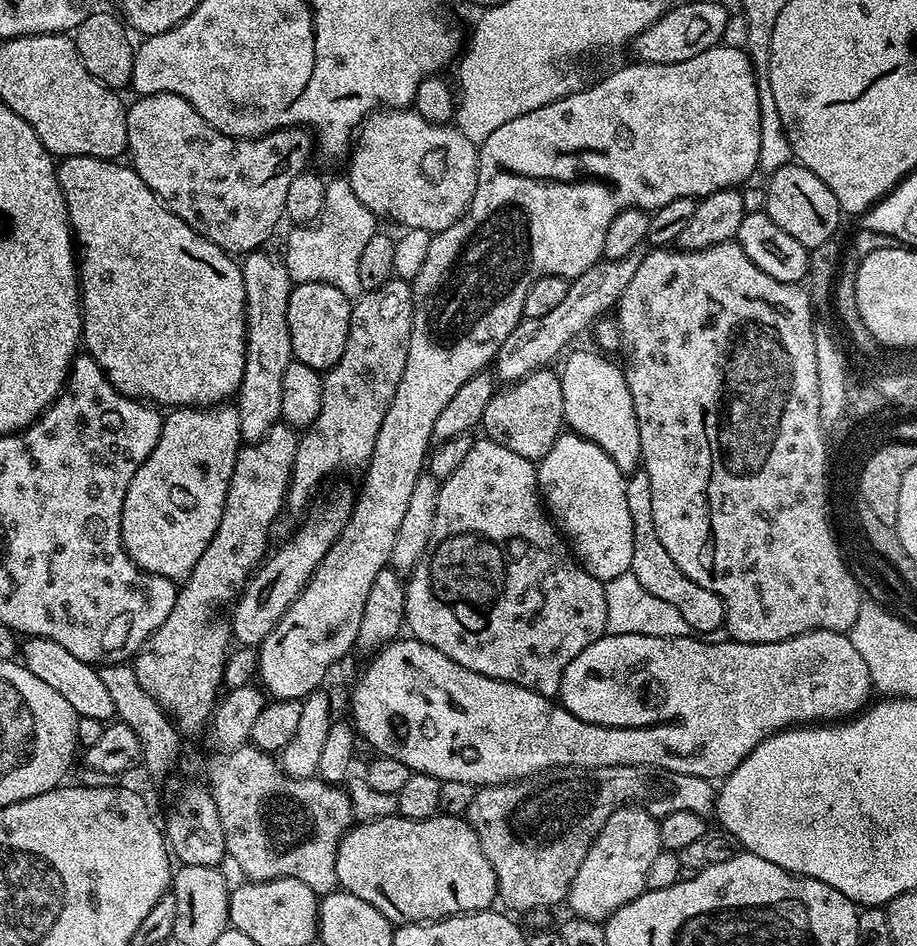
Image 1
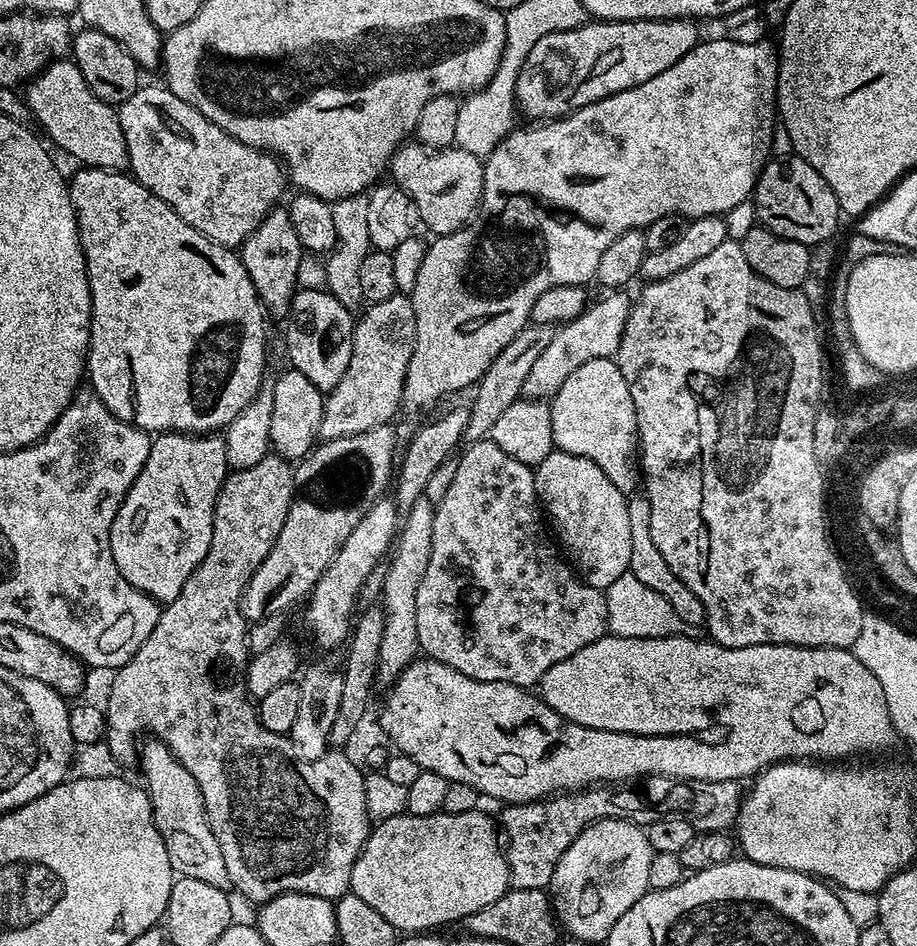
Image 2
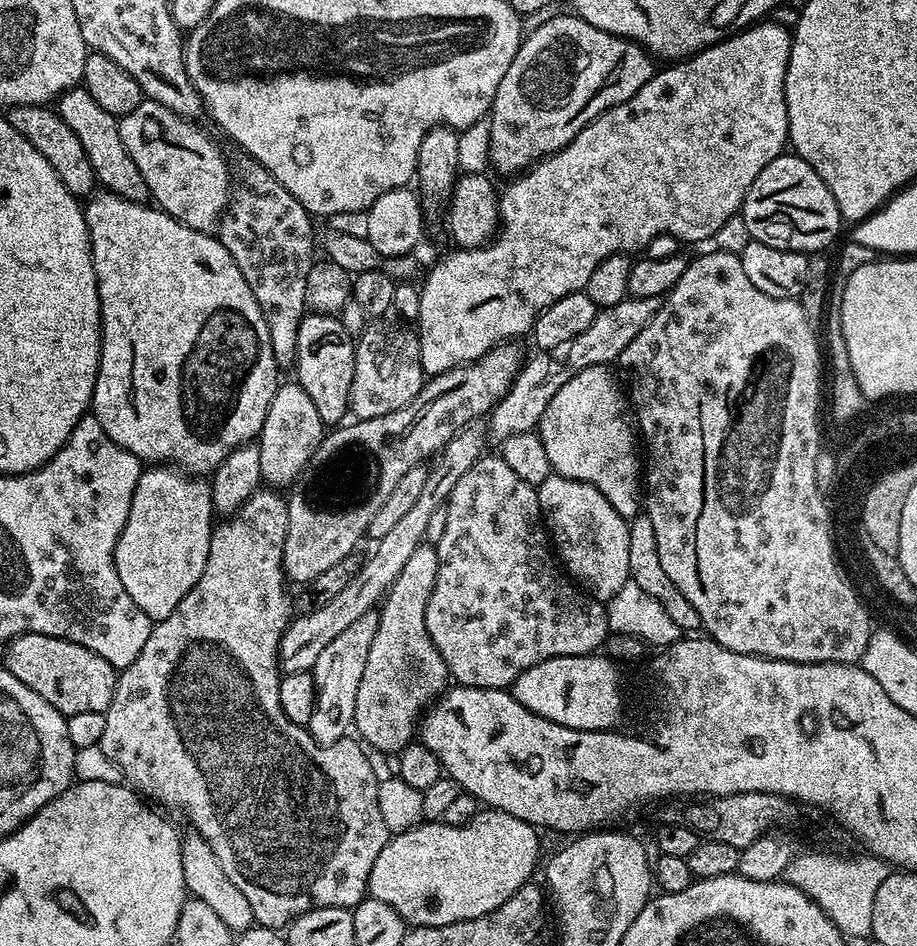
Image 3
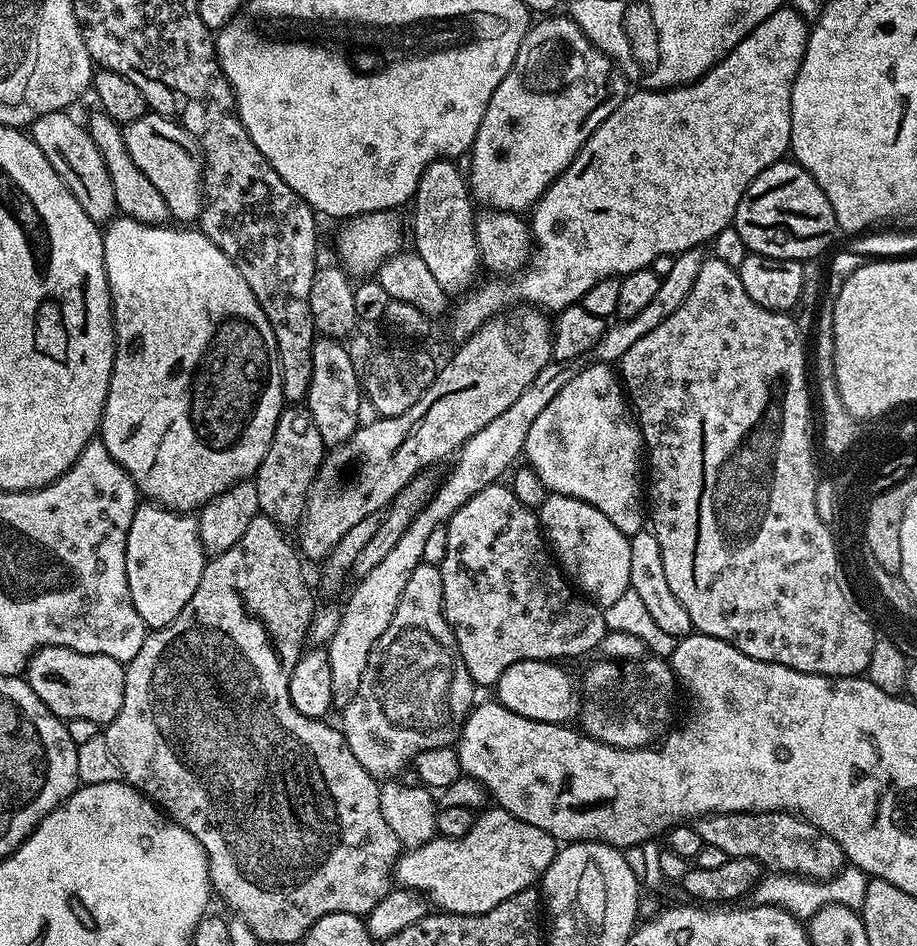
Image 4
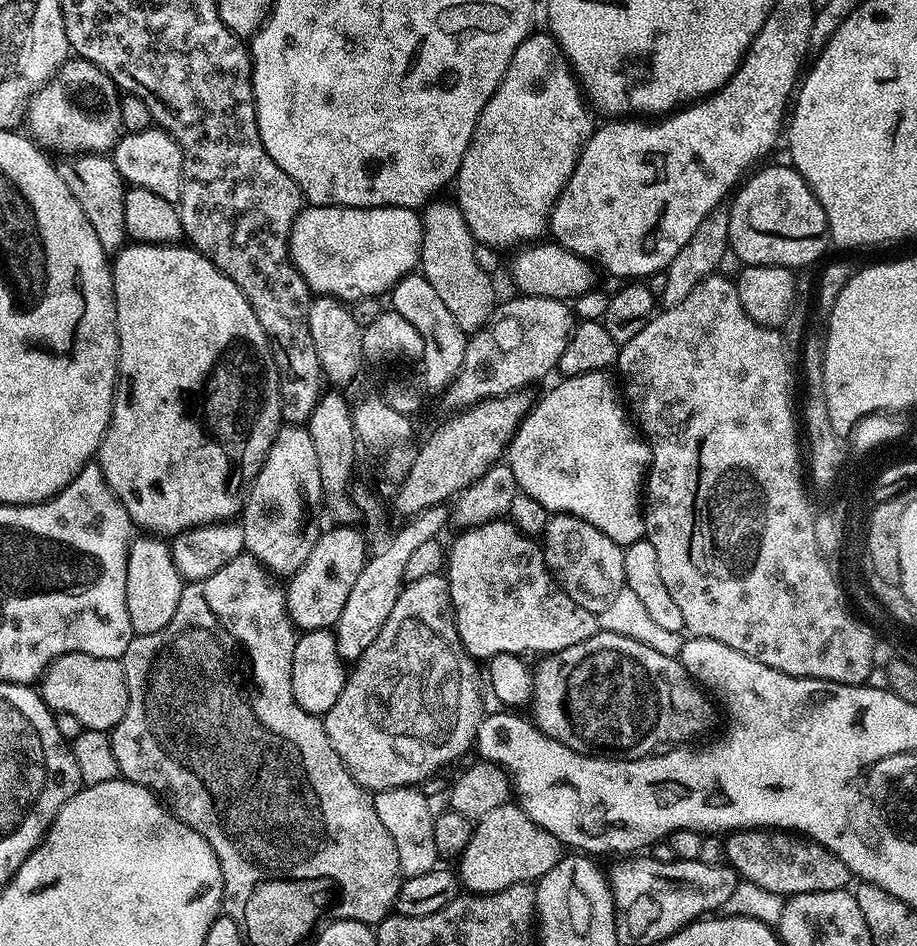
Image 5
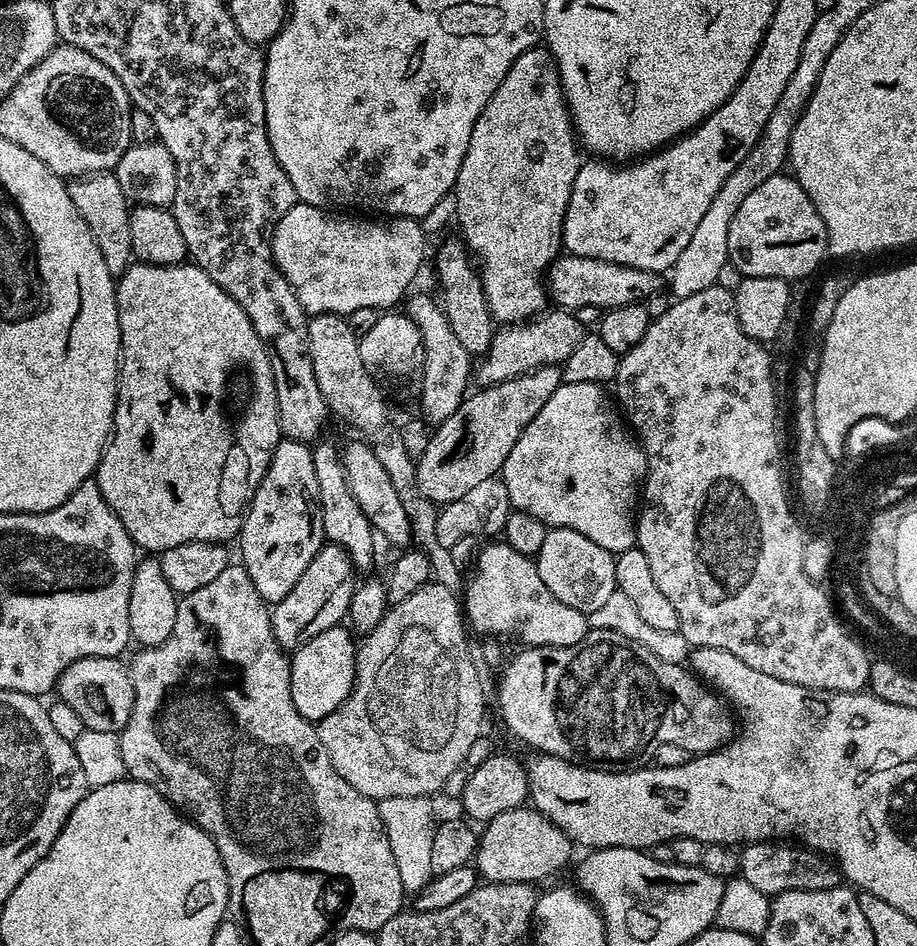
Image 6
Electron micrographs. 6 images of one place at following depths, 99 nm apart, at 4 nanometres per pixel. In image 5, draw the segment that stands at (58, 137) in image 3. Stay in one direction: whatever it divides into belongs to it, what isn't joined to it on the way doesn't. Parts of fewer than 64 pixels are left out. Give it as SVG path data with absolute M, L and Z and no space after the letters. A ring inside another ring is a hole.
M82 152L79 154L68 154L64 161L56 164L58 174L62 182L66 182L70 194L78 198L78 206L82 206L82 214L94 226L94 234L98 242L102 242L102 250L109 254L115 254L125 247L128 240L126 230L126 182L118 174L116 163L112 161L111 155L97 154L95 152Z

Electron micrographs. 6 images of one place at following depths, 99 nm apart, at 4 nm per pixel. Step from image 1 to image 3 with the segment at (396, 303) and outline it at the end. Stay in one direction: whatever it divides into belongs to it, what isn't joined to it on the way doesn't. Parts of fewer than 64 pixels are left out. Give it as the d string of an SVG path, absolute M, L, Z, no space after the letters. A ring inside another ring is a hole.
M388 322L369 323L355 341L354 382L350 386L348 402L351 415L356 420L378 418L382 414L404 409L426 383L419 335L403 323L384 323Z

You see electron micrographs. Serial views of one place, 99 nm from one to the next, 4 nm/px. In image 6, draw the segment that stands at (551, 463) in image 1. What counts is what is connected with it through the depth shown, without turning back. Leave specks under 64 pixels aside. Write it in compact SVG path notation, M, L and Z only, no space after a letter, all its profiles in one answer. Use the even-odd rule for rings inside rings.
M549 528L546 542L542 542L542 550L534 559L542 582L546 582L546 590L550 590L558 602L566 602L566 606L574 606L579 612L587 614L598 610L610 594L618 591L614 574L616 556L602 550L598 542L590 542L586 534L578 534L578 530Z

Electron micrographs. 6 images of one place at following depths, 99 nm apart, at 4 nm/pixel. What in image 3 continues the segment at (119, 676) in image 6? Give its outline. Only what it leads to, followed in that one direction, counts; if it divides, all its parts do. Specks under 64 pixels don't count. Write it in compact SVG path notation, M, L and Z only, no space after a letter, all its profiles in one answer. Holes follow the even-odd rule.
M24 632L9 640L6 651L3 667L14 674L18 682L30 686L34 694L46 698L46 702L66 718L87 711L107 712L113 700L118 672L100 655L69 640L33 632Z

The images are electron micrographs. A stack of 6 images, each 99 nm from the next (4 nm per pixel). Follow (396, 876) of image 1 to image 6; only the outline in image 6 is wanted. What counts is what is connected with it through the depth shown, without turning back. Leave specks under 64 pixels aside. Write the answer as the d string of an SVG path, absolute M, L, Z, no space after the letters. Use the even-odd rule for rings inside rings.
M531 806L506 810L506 814L498 814L483 828L478 836L474 867L485 881L494 884L532 884L544 880L566 867L574 851L569 836Z

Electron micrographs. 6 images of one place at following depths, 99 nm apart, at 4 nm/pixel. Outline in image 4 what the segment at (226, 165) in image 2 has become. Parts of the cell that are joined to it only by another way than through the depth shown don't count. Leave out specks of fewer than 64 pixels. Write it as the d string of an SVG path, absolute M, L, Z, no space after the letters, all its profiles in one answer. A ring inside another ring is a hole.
M149 114L127 124L124 141L130 158L134 158L134 166L138 166L138 170L150 178L158 194L162 194L169 217L176 222L199 221L200 210L204 207L204 154L196 137L177 121Z

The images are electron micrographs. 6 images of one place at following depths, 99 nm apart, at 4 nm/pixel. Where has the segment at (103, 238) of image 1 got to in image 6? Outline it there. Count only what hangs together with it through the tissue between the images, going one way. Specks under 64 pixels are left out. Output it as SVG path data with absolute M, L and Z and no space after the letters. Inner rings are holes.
M133 262L116 280L120 375L112 435L94 479L137 549L148 554L188 542L235 541L270 458L282 439L276 383L268 345L258 338L246 310L197 264Z

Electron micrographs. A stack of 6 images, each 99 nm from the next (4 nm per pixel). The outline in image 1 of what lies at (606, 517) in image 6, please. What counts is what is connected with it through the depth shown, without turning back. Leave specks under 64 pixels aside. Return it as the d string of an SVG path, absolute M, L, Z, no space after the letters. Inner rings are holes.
M580 348L563 357L564 369L559 369L558 375L562 382L564 423L576 435L602 446L602 450L614 458L618 470L631 474L642 464L642 438L638 438L634 398L630 398L630 386L626 386L623 367L607 355L591 351Z

